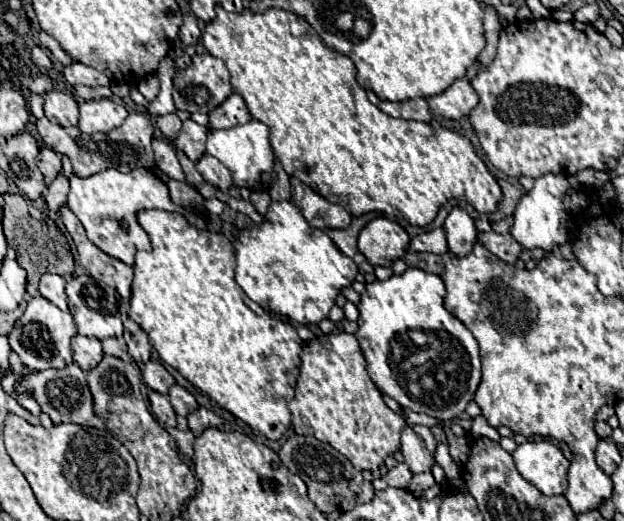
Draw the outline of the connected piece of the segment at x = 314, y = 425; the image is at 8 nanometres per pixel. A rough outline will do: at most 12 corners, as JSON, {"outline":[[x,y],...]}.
{"outline":[[356,337],[304,343],[288,409],[298,435],[360,471],[400,451]]}

